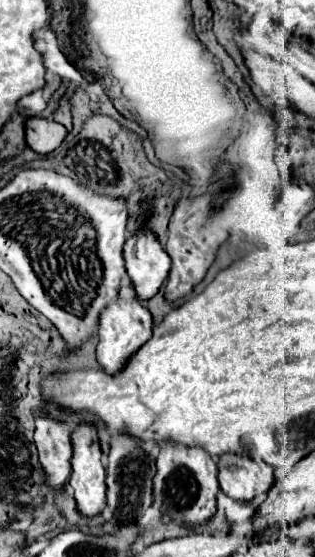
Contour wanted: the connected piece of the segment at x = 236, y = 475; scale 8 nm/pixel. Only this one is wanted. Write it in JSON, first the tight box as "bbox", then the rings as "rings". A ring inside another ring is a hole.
{"bbox":[219,455,275,501],"rings":[[[243,455],[219,457],[219,485],[235,501],[251,501],[275,483],[273,467]]]}

